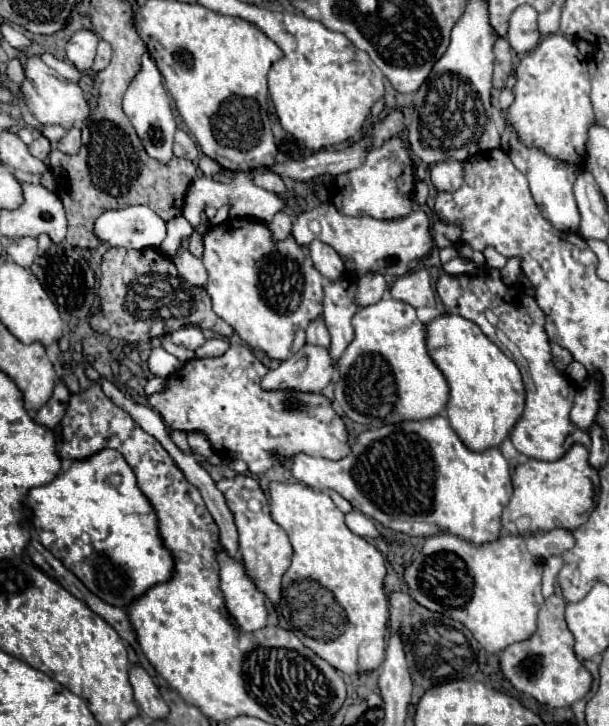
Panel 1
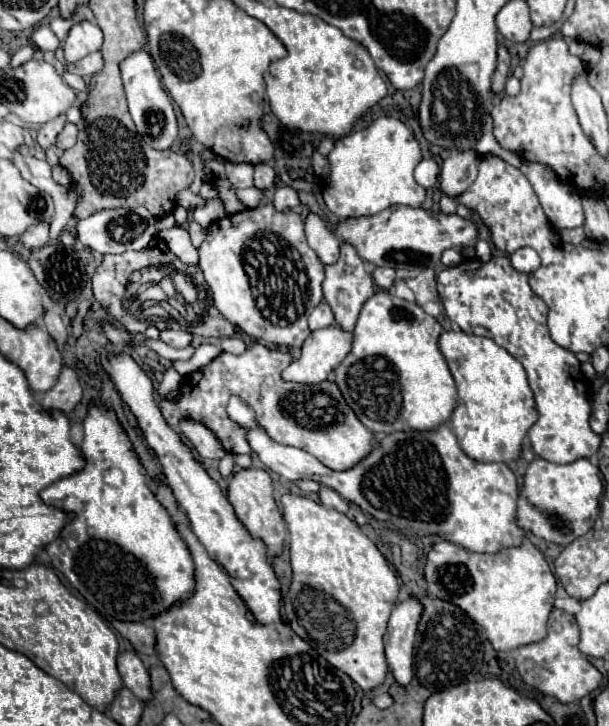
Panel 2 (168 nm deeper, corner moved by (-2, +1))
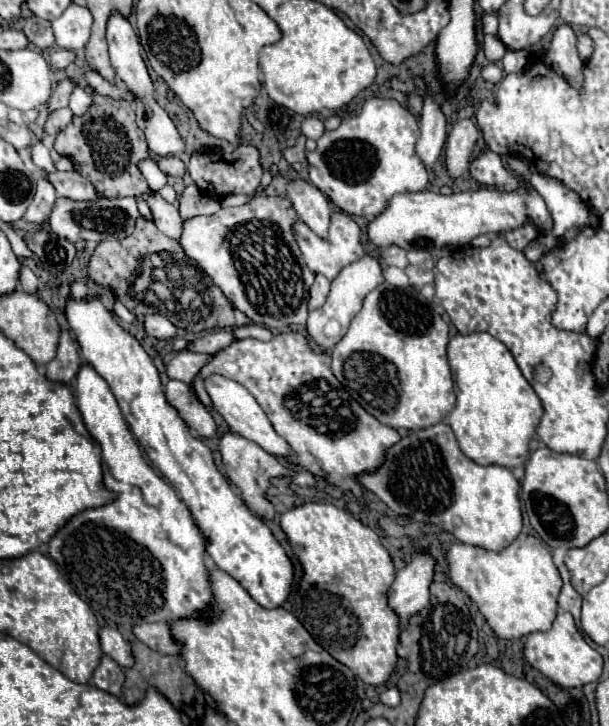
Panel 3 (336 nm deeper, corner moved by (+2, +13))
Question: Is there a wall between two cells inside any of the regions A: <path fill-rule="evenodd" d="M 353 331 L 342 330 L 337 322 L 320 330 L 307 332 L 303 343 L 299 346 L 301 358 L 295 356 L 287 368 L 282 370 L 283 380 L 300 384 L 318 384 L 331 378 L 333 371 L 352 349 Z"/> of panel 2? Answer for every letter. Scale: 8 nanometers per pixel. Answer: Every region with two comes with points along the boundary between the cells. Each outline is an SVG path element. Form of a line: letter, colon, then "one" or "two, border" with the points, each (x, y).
A: one

